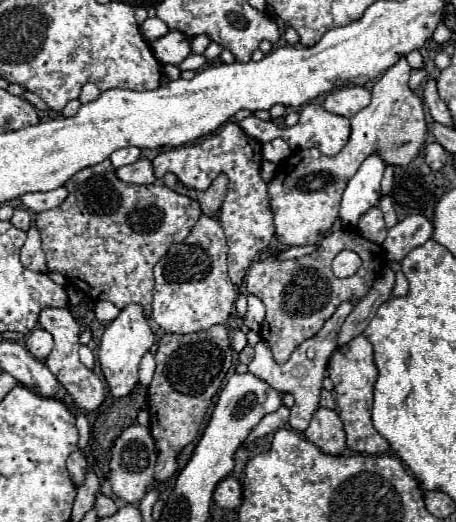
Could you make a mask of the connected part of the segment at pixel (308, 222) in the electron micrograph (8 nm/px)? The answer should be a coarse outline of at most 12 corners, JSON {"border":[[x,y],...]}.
{"border":[[405,55],[373,85],[335,157],[293,151],[267,189],[279,243],[317,245],[371,153],[425,143]]}

